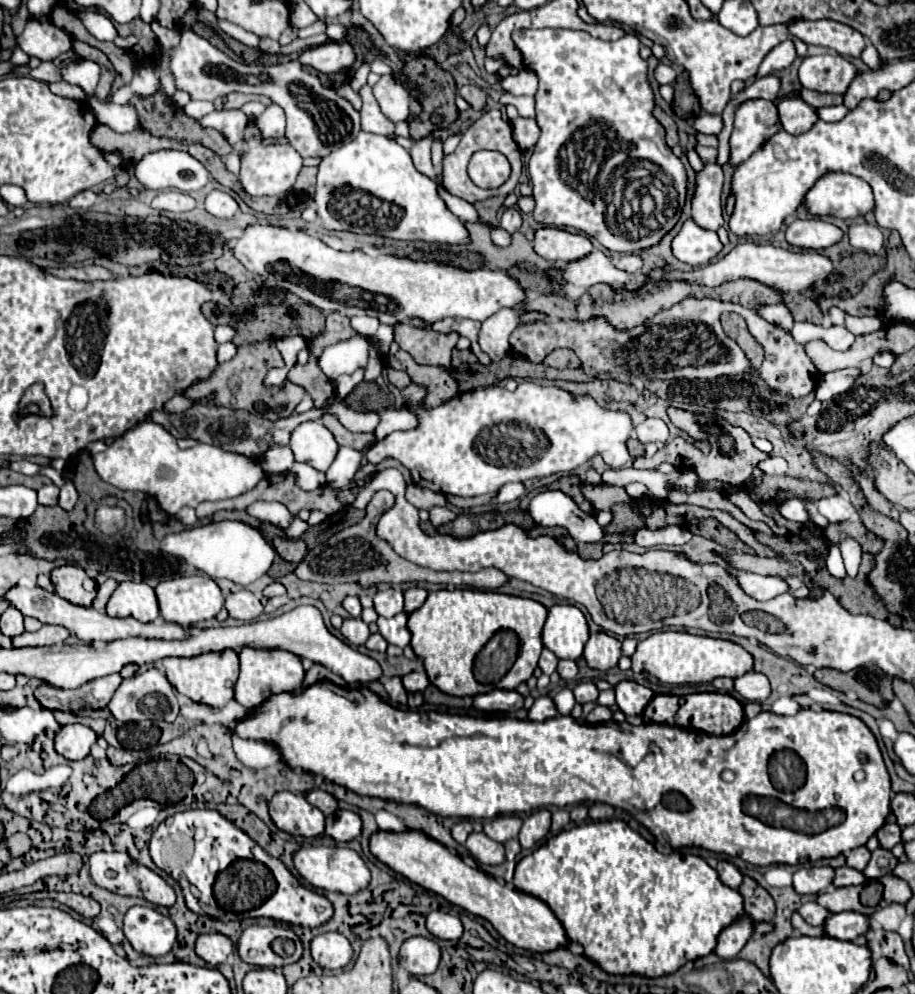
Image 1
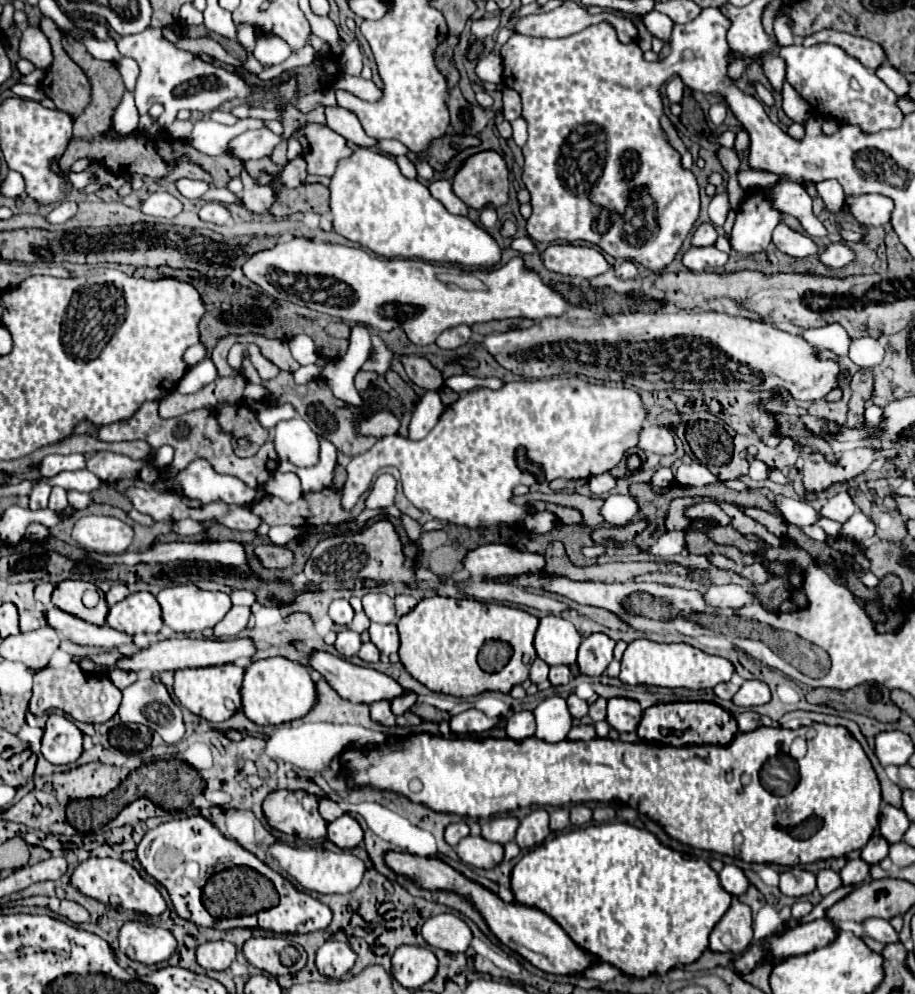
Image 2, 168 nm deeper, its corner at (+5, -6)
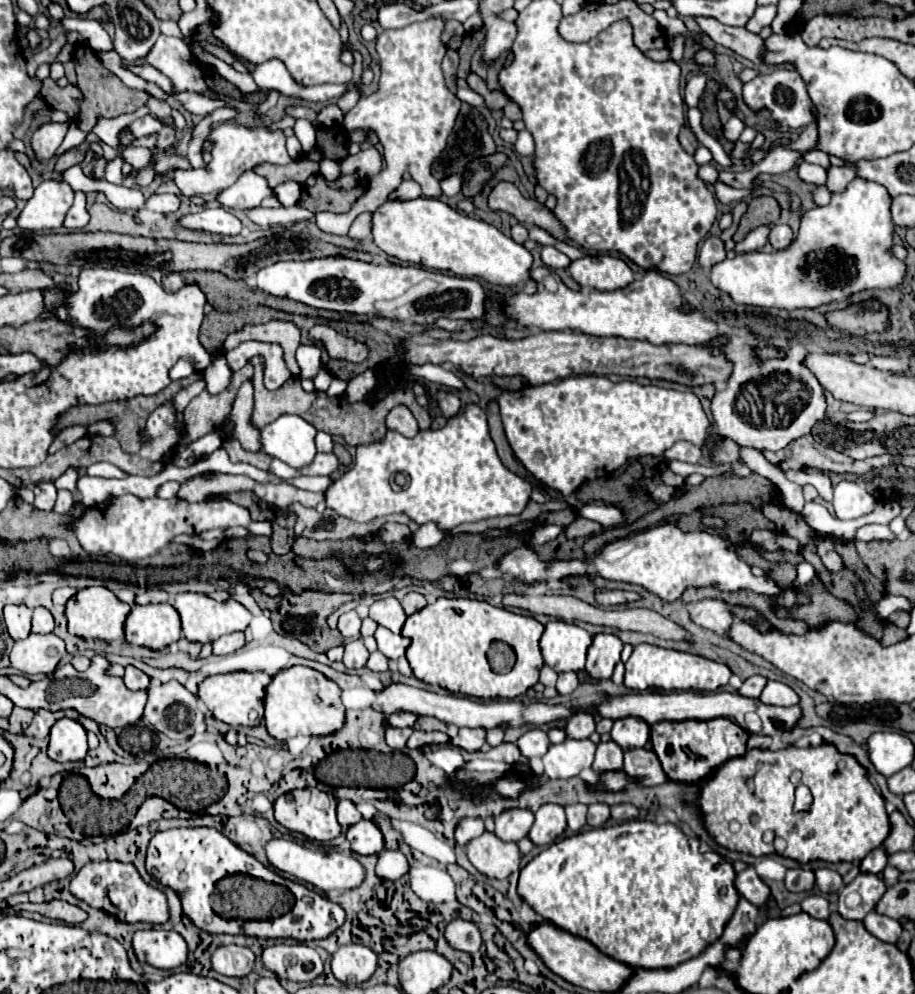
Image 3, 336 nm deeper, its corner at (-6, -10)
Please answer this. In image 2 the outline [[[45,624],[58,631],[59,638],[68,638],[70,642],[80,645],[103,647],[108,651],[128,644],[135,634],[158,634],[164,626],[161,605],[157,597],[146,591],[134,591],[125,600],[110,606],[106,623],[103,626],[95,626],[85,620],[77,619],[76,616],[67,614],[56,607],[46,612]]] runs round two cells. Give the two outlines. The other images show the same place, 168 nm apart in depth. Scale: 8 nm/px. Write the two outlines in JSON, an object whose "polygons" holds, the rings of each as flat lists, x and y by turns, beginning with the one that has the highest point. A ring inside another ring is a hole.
{"polygons":[[[134,591,125,600,110,606,106,624,114,630,125,632,132,637,135,634,158,634,161,627,164,626,161,605,159,605,157,597,150,592]],[[56,607,46,612,45,624,58,631,59,638,68,638,70,642,80,645,103,647,108,651,132,641,132,636,114,630,106,623,95,626]]]}

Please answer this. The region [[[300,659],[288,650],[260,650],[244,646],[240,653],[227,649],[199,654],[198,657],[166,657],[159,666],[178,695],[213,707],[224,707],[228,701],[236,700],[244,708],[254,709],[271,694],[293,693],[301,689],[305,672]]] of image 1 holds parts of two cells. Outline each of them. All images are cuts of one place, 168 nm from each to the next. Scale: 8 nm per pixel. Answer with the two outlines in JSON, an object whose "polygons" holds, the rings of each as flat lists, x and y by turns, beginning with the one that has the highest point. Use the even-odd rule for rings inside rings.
{"polygons":[[[241,648,239,657,239,675,234,687,234,698,244,708,254,709,271,694,293,693,301,689,304,681,304,668,301,657,288,650,260,650]],[[235,650,212,651,190,658,166,657,159,662,159,666,178,695,213,707,224,707,234,698,234,687,239,675,239,657]]]}

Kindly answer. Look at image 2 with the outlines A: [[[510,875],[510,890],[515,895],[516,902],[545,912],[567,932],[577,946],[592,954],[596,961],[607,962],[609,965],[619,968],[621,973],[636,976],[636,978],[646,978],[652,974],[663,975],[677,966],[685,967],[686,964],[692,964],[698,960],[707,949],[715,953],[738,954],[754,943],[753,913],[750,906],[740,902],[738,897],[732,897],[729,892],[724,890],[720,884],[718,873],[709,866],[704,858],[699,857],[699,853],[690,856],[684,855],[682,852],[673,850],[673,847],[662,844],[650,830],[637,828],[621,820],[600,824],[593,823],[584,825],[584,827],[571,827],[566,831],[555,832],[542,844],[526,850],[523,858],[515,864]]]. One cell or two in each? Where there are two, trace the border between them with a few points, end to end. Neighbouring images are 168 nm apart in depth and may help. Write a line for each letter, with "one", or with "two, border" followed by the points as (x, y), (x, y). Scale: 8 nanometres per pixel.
A: two, border (732, 897), (730, 904), (708, 935), (708, 948)

